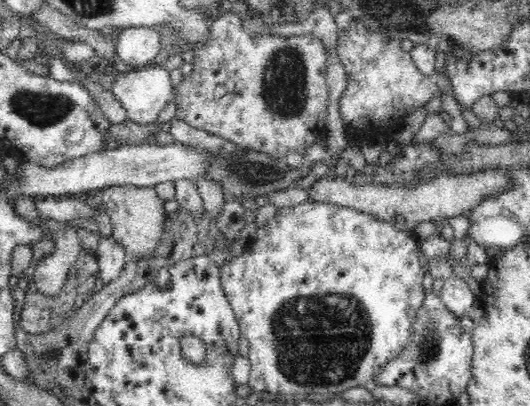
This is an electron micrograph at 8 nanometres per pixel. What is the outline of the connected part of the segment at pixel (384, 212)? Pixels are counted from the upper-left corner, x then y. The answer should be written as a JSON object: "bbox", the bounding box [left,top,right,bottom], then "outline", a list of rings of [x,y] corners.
{"bbox":[309,170,511,232],"outline":[[[489,170],[483,173],[472,173],[471,175],[441,175],[418,185],[381,185],[371,183],[367,180],[365,186],[354,184],[351,180],[343,182],[341,178],[329,180],[329,178],[321,178],[317,184],[313,184],[313,188],[309,189],[311,202],[327,202],[328,204],[337,204],[346,208],[353,208],[358,212],[373,215],[379,220],[389,222],[399,230],[413,232],[415,226],[419,222],[439,221],[441,219],[459,216],[461,214],[468,216],[471,210],[475,210],[483,200],[487,200],[489,196],[495,196],[499,192],[505,192],[507,188],[511,188],[511,177],[505,170]]]}

